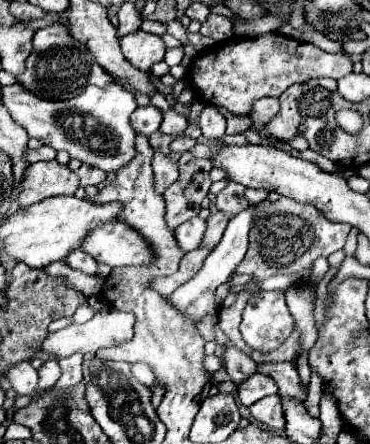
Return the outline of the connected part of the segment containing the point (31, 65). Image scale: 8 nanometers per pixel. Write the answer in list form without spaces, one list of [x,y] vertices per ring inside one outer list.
[[[51,24],[47,28],[41,28],[33,36],[33,52],[29,54],[25,62],[25,72],[19,74],[17,82],[29,90],[31,94],[37,94],[45,100],[69,100],[75,98],[85,90],[85,86],[95,84],[99,88],[105,88],[107,84],[113,84],[113,78],[95,62],[91,52],[81,46],[77,48],[77,42],[71,38],[67,26],[63,24]]]

